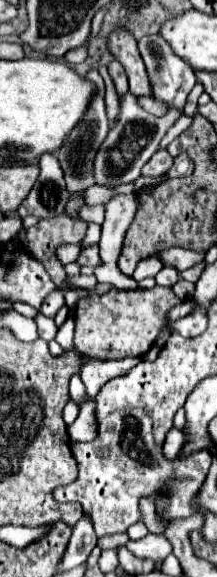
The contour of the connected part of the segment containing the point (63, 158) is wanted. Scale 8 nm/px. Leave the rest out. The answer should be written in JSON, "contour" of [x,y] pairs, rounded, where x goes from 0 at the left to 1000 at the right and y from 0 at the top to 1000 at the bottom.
{"contour":[[[429,118],[401,125],[392,132],[401,139],[419,139],[438,146],[438,166],[419,170],[419,180],[401,187],[401,194],[382,198],[382,205],[355,211],[355,218],[336,222],[336,229],[318,232],[309,246],[290,250],[290,256],[263,260],[263,277],[290,291],[300,302],[300,315],[309,315],[309,333],[318,333],[318,350],[300,357],[300,371],[327,378],[364,378],[364,364],[392,357],[382,347],[382,329],[438,322],[438,270],[456,263],[456,253],[475,250],[475,243],[502,232],[502,208],[493,208],[493,194],[484,194],[484,142],[465,135],[465,128]]]}

